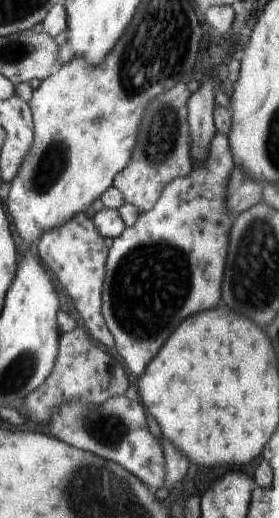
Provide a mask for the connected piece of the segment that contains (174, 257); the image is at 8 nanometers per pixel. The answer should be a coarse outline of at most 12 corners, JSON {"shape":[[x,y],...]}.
{"shape":[[226,135],[108,248],[102,315],[140,376],[220,300]]}

